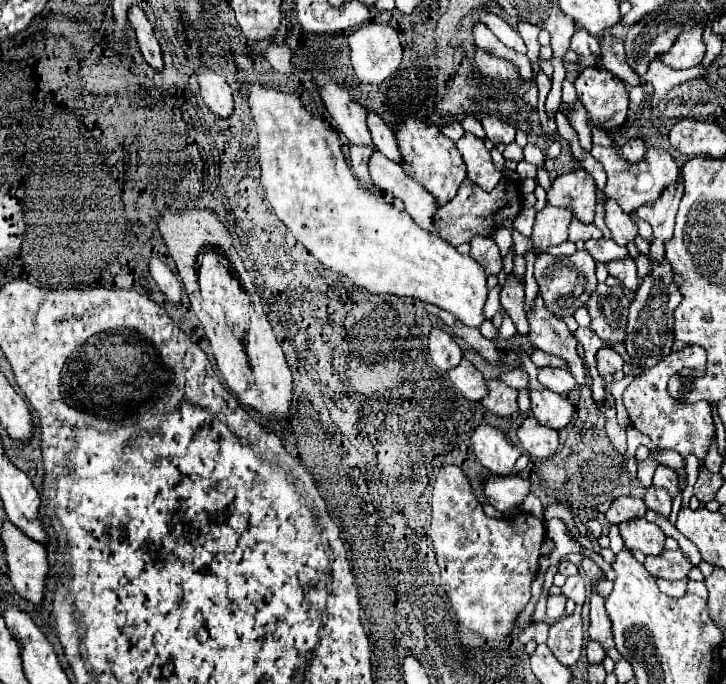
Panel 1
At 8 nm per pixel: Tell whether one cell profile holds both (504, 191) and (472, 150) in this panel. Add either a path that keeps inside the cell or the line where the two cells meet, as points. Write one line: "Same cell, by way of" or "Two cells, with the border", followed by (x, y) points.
Two cells, with the border (468, 179), (477, 186), (480, 186), (485, 192), (494, 190), (495, 186), (503, 179)

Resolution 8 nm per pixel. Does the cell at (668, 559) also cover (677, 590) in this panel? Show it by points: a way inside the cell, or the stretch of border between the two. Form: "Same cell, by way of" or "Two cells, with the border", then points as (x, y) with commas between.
Two cells, with the border (656, 579), (664, 578), (665, 580), (679, 581), (688, 578)

